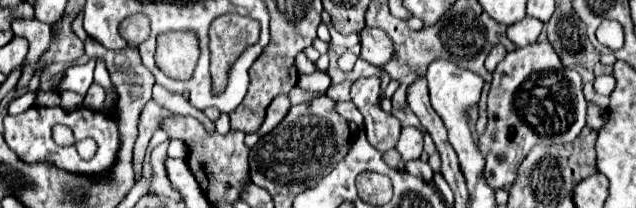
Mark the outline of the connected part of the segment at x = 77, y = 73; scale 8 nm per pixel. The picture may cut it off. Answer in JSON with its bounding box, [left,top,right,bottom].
[58,58,96,96]

